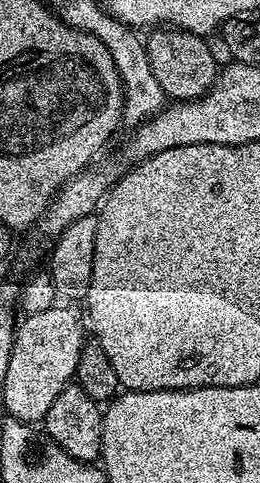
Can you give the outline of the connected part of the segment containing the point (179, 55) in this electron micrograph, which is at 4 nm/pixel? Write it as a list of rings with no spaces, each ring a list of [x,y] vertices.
[[[158,28],[151,34],[154,35],[145,39],[148,64],[152,64],[152,76],[160,80],[167,99],[193,102],[195,98],[203,98],[220,73],[218,58],[206,43],[209,41],[203,35],[177,28]]]

